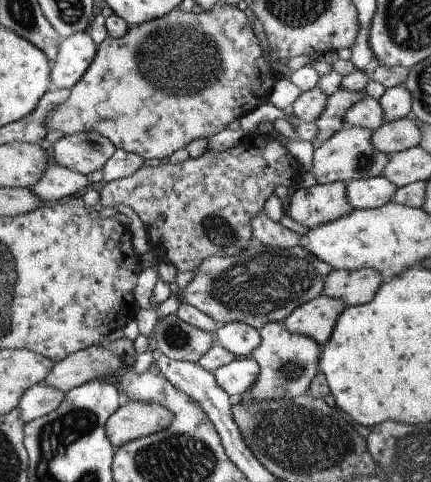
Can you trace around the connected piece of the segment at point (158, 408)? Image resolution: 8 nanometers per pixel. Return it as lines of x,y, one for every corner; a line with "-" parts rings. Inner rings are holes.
123,401
118,411
107,420
107,433
112,445
122,447
129,441
158,433
172,425
172,411
154,401

